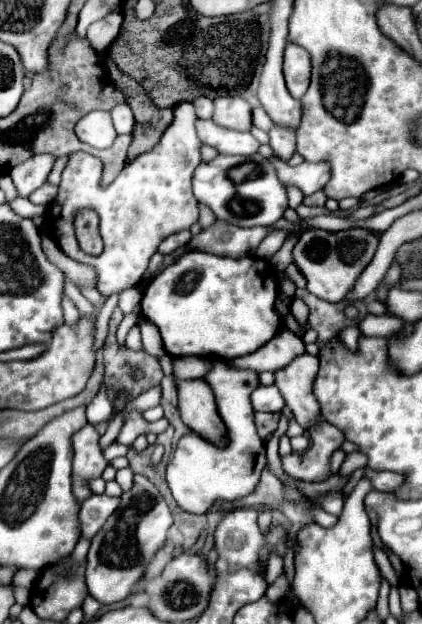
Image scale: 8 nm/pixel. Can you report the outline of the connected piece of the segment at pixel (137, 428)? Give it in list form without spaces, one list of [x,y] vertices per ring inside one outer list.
[[[133,410],[125,421],[119,435],[116,439],[121,444],[131,446],[136,437],[140,434],[154,433],[159,434],[165,431],[169,426],[166,418],[161,418],[158,422],[148,423],[142,416],[142,413]]]

